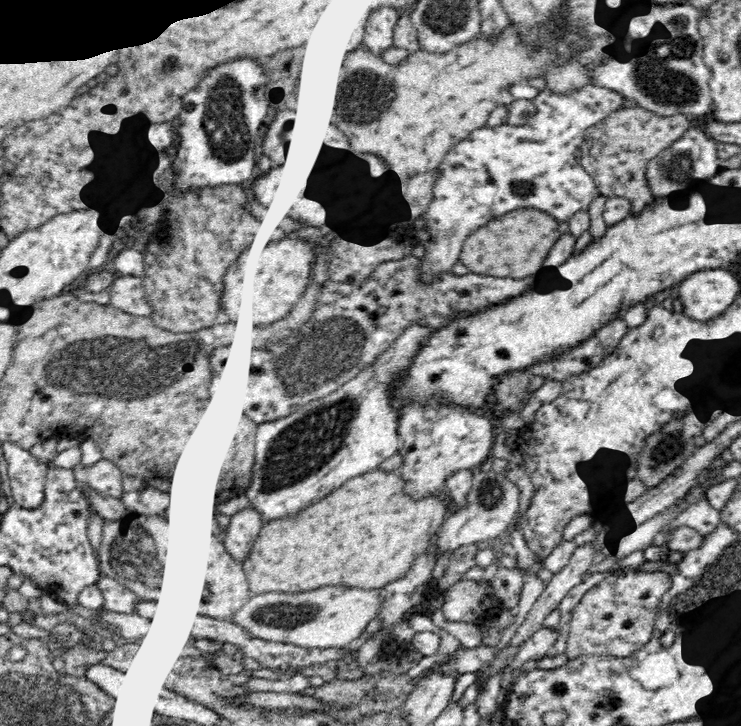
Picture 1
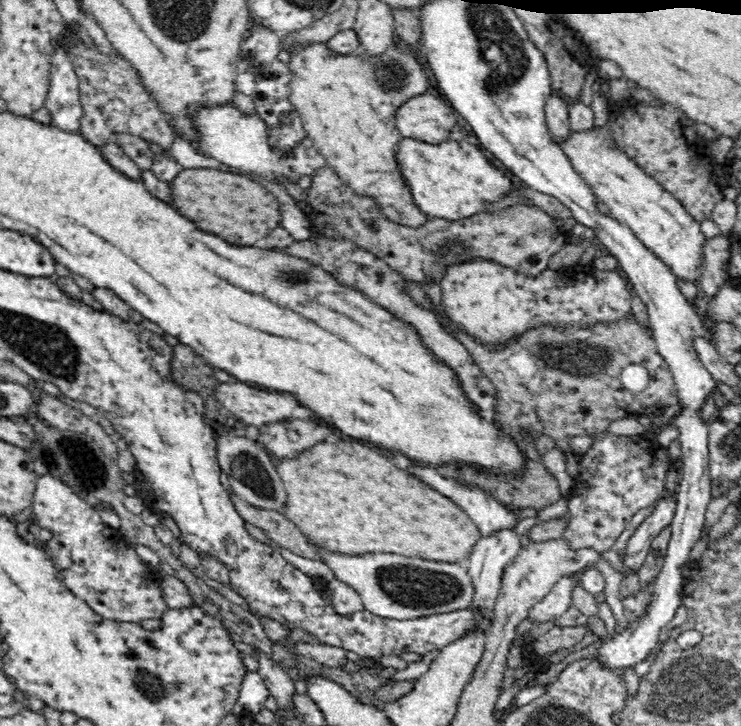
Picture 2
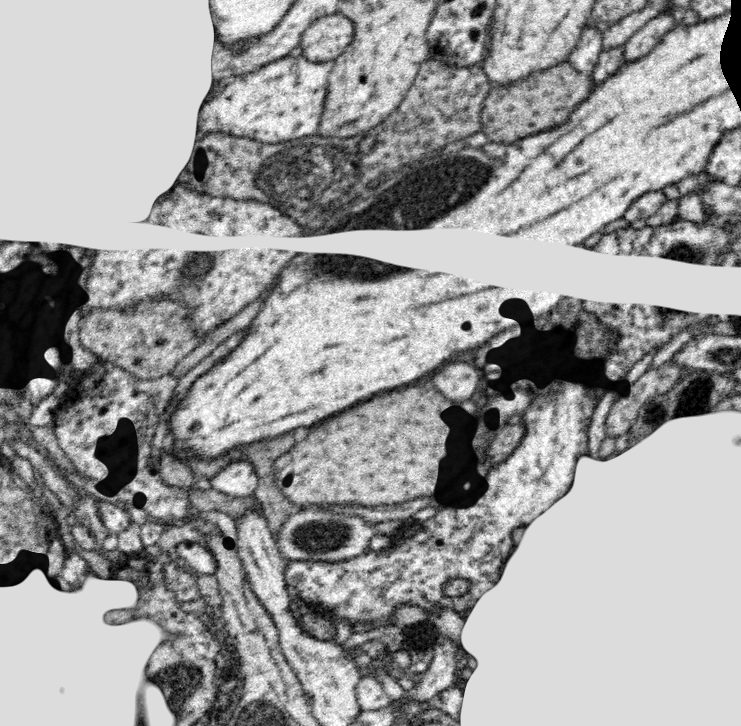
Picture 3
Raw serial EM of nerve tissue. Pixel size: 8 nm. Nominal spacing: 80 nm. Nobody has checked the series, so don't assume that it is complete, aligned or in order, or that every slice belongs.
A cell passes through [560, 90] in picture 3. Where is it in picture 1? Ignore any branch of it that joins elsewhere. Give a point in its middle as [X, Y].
[517, 246]

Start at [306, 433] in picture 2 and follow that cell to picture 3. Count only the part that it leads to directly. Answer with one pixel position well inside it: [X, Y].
[458, 383]

